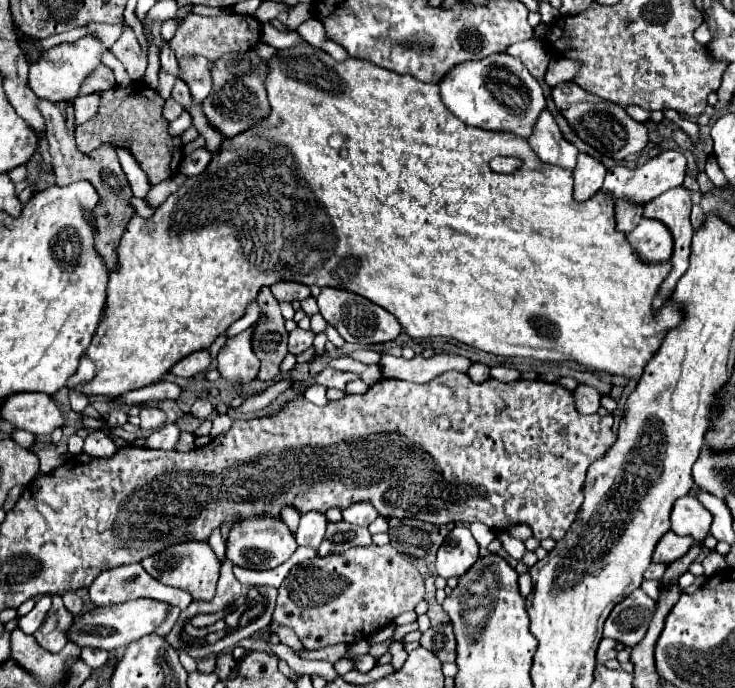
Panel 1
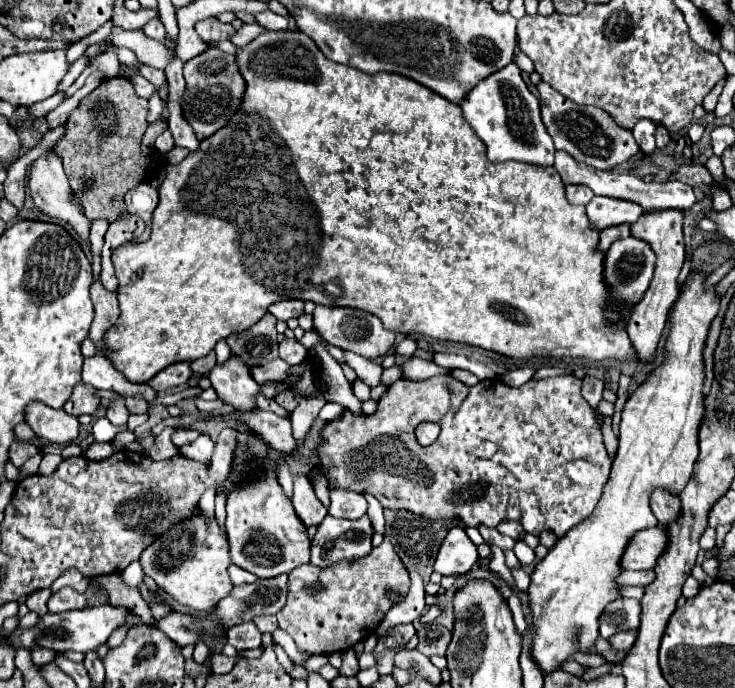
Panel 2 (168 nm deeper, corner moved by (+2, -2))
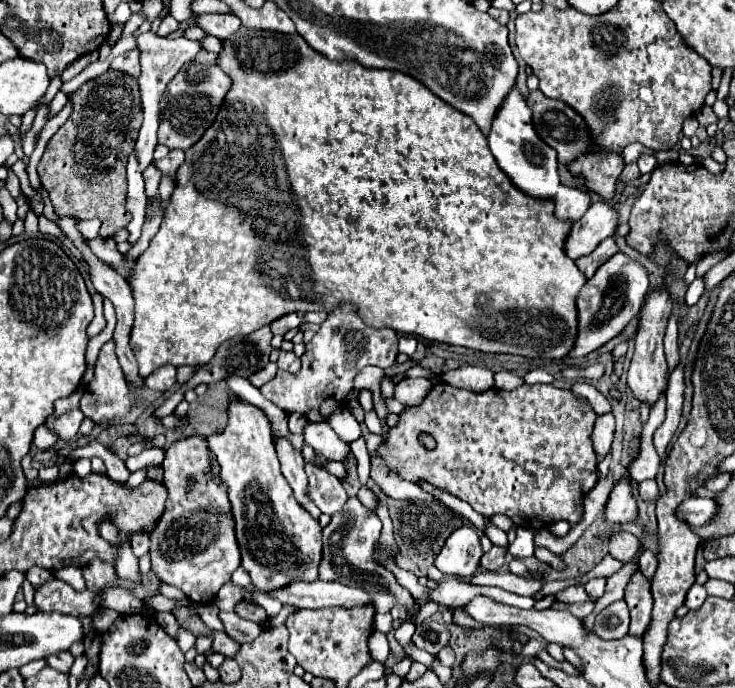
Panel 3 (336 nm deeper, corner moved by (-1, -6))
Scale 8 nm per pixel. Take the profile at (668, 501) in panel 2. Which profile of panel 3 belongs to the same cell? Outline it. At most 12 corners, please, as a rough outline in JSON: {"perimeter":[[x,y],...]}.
{"perimeter":[[654,479],[638,483],[644,501],[658,501],[658,483]]}

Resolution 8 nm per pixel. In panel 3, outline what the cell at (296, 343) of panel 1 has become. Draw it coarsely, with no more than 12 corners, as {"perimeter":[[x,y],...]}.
{"perimeter":[[282,351],[278,367],[298,373],[300,359],[294,351]]}

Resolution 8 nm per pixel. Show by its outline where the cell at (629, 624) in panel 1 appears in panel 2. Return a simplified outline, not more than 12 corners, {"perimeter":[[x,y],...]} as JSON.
{"perimeter":[[619,597],[603,609],[599,635],[637,629],[641,603]]}

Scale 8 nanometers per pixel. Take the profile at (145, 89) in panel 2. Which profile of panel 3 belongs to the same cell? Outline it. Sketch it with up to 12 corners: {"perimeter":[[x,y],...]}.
{"perimeter":[[142,33],[138,79],[144,123],[136,141],[142,171],[152,161],[160,99],[200,41]]}

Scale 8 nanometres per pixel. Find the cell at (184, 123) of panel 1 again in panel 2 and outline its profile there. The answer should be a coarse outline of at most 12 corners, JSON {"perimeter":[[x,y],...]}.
{"perimeter":[[169,131],[157,137],[155,149],[167,151],[173,149],[173,137]]}

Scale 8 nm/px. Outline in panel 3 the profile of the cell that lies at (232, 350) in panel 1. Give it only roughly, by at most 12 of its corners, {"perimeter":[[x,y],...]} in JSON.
{"perimeter":[[228,397],[208,437],[258,591],[316,581],[322,527],[264,411]]}

